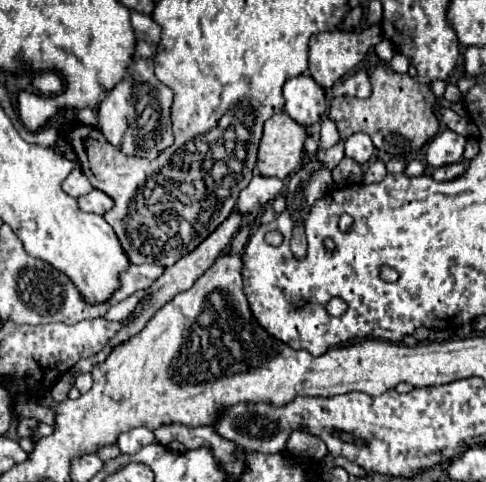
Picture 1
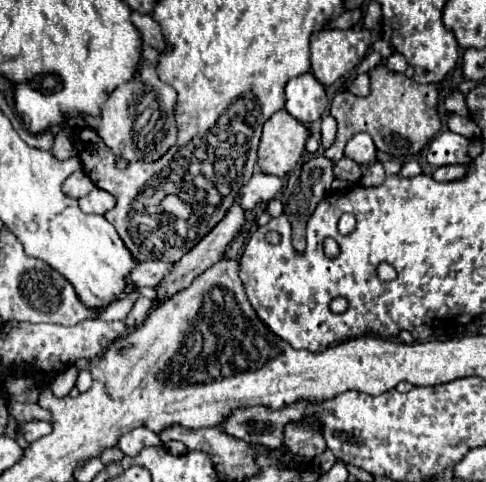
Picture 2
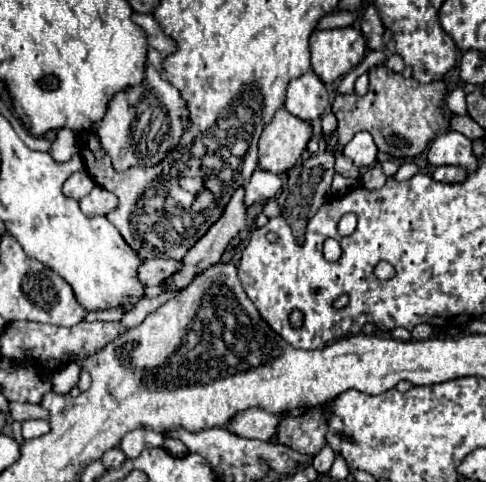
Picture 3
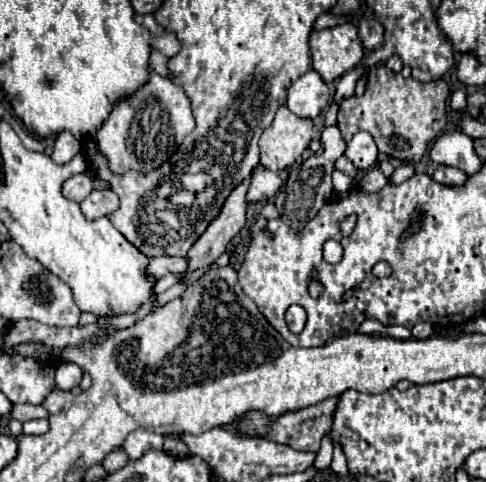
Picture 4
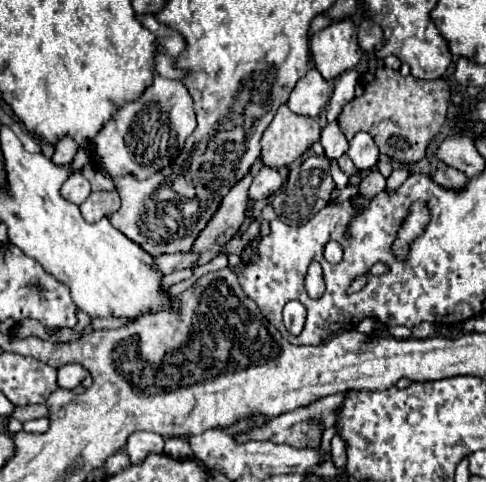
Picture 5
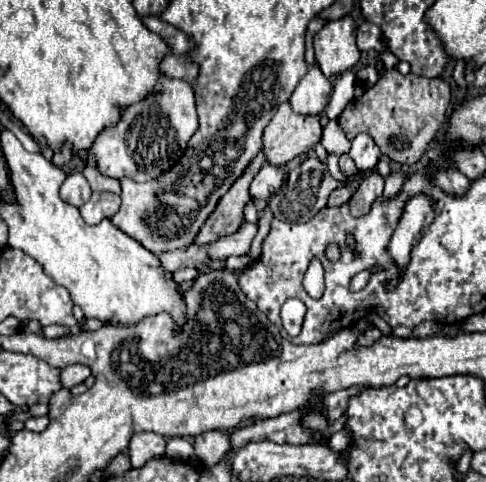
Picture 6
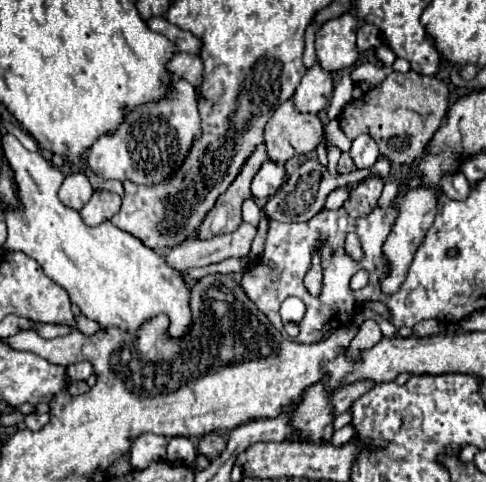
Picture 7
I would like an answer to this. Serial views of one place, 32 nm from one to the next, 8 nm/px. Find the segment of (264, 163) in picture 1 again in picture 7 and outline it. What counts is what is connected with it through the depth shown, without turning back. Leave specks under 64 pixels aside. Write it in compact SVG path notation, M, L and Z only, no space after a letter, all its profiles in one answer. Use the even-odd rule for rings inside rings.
M286 100L276 108L274 116L270 118L264 138L266 138L266 148L268 148L270 160L284 164L286 160L290 160L296 154L308 154L310 150L316 150L316 146L324 140L324 126L316 114L298 112L294 108L294 102Z

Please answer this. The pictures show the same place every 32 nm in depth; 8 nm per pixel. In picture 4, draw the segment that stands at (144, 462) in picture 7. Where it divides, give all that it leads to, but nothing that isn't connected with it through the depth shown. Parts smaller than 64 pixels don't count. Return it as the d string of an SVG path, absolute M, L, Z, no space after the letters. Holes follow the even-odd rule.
M136 430L126 438L122 450L130 456L130 460L138 460L148 450L162 450L162 444L164 444L164 438L160 434L148 432L148 430Z

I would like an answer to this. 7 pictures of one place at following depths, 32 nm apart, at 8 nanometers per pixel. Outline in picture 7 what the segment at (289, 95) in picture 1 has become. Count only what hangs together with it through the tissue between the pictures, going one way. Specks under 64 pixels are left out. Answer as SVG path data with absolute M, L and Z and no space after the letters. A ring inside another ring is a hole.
M314 64L310 70L306 70L292 100L296 110L318 114L328 106L332 92L334 92L332 74L326 72L320 64Z

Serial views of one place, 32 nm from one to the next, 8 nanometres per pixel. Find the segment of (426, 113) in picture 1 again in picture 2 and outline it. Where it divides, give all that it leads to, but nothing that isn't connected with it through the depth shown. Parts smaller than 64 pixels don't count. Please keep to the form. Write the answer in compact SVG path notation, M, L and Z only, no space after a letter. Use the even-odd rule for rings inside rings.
M378 64L374 70L368 72L368 76L370 76L370 94L368 96L358 98L358 96L352 96L350 92L340 92L334 96L334 112L330 108L330 114L334 114L334 118L338 122L338 136L336 136L336 142L323 153L325 157L333 161L333 164L344 156L344 144L358 132L368 132L378 150L382 150L390 156L402 158L402 156L418 154L442 128L442 118L438 112L442 84L418 84L416 80L406 78L404 74L396 74L396 72L388 70L384 64Z

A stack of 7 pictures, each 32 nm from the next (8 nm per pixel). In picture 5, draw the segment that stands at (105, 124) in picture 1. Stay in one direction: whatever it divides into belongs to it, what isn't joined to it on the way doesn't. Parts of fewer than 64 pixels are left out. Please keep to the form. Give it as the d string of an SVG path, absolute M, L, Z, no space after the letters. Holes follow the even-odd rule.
M154 76L154 84L146 88L146 92L140 96L140 100L126 104L116 112L116 116L98 132L94 144L92 144L92 162L96 162L104 172L108 172L112 178L120 176L134 176L138 180L146 180L166 168L184 148L186 138L196 130L196 114L192 106L192 96L188 88L180 80L168 80L162 76Z

